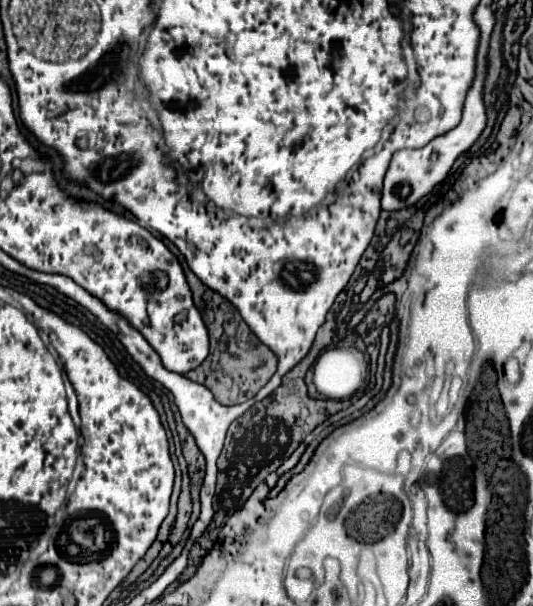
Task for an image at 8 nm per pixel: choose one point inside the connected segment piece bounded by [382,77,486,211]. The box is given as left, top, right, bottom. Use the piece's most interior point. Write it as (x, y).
(412, 173)

